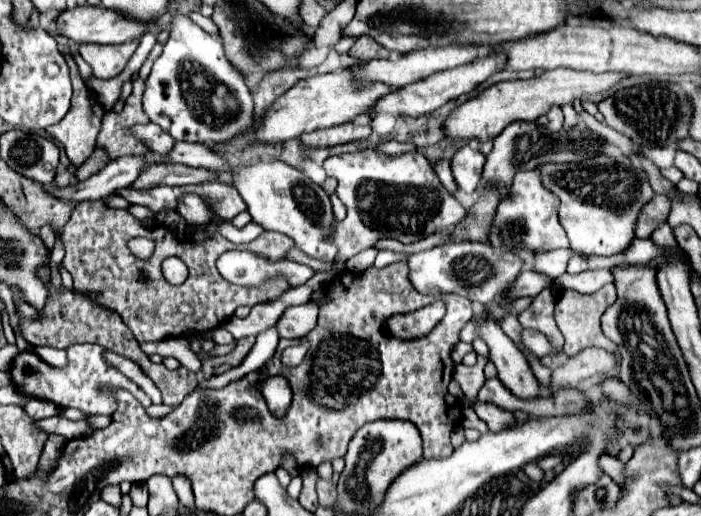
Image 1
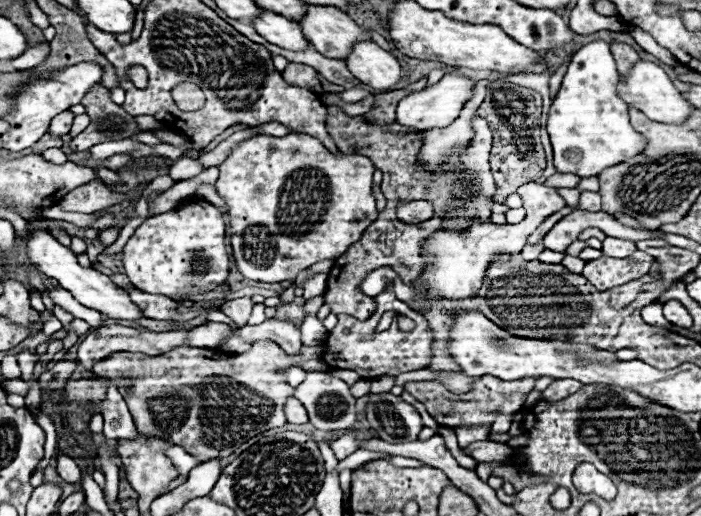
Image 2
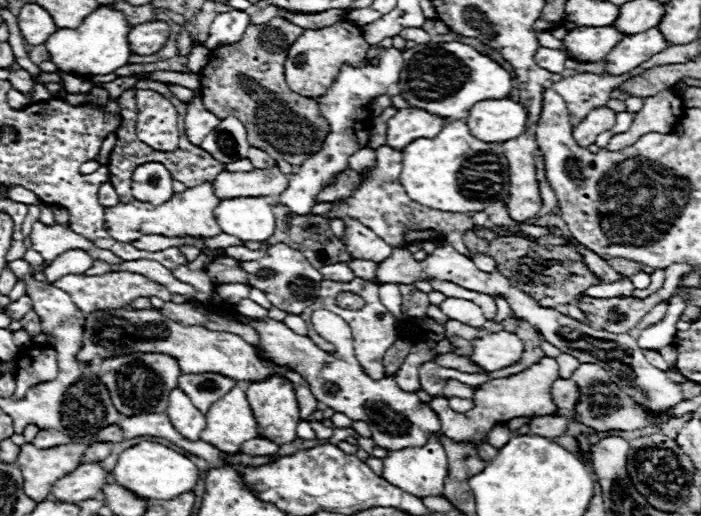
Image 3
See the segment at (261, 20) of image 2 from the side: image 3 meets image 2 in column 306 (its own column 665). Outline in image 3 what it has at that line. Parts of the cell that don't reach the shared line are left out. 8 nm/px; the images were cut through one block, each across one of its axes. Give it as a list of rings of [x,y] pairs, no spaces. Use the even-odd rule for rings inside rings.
[[[650,28],[634,36],[624,36],[604,58],[604,72],[612,76],[626,74],[664,48],[668,48],[668,42],[662,38],[658,28]]]

